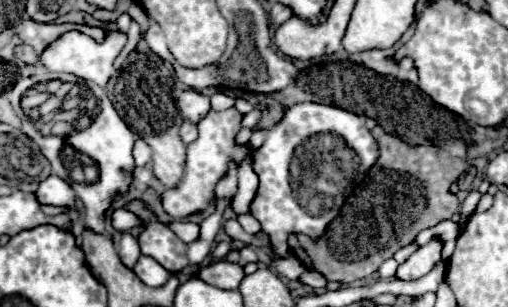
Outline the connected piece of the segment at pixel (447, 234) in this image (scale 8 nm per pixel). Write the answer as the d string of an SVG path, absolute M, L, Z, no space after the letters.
M441 221L439 225L431 227L431 229L425 229L417 235L415 243L417 245L425 245L429 239L433 237L439 237L443 242L443 249L441 253L442 260L448 260L455 250L455 239L459 235L459 229L457 229L457 223L453 221Z

